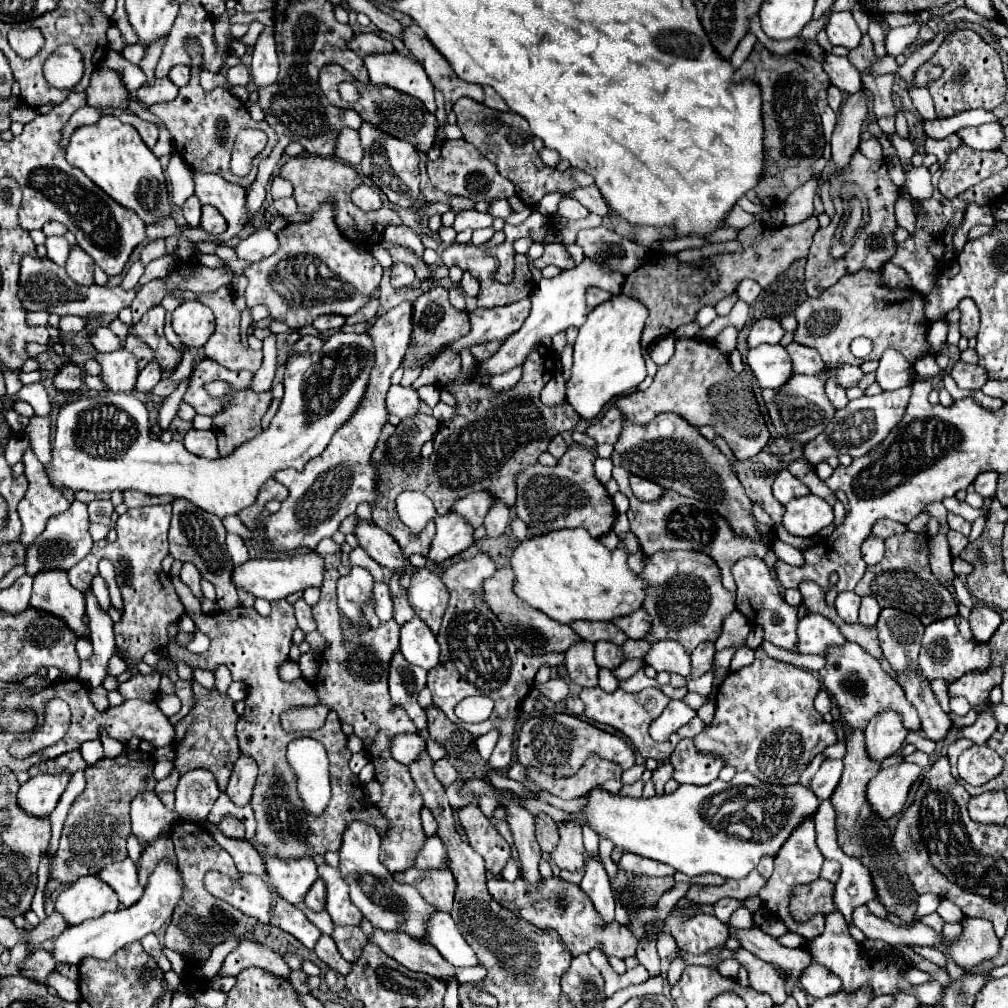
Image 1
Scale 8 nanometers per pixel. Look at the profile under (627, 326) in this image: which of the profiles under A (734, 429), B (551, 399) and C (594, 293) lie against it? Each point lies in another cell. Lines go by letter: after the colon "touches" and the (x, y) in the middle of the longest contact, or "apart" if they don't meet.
A: touches (624, 394)
B: touches (565, 393)
C: touches (601, 302)

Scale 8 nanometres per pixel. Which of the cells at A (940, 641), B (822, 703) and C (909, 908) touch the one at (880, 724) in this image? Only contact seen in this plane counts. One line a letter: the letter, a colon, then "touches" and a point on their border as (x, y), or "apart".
A: apart
B: apart
C: touches (867, 749)

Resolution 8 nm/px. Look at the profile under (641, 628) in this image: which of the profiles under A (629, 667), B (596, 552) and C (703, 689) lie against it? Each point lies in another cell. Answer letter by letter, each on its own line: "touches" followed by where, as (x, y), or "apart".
A: apart
B: touches (626, 614)
C: apart

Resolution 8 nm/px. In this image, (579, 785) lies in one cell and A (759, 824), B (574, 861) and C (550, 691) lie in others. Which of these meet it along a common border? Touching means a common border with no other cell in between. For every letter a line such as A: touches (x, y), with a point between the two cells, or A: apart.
A: touches (589, 790)
B: apart
C: apart

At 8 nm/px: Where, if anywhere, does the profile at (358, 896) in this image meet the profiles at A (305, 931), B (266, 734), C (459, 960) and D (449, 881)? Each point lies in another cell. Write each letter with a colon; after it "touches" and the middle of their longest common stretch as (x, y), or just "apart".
A: apart
B: touches (355, 820)
C: touches (425, 921)
D: touches (417, 891)

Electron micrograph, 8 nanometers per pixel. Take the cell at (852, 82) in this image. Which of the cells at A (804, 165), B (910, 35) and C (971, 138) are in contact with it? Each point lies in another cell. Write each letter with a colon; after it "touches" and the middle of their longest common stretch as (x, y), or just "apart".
A: touches (825, 72)
B: apart
C: apart

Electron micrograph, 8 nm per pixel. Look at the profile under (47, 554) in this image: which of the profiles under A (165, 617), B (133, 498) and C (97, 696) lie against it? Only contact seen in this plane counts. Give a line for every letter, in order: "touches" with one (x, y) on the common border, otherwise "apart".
A: touches (82, 557)
B: apart
C: apart

